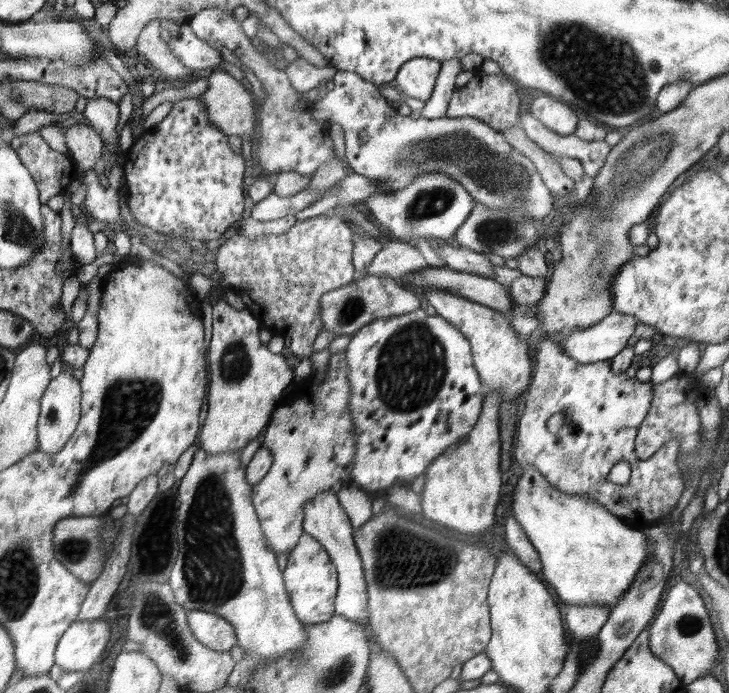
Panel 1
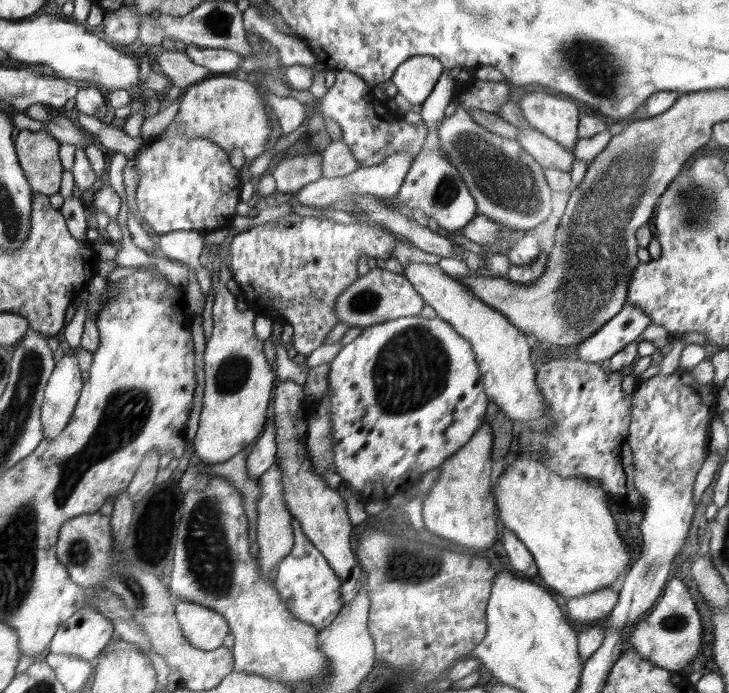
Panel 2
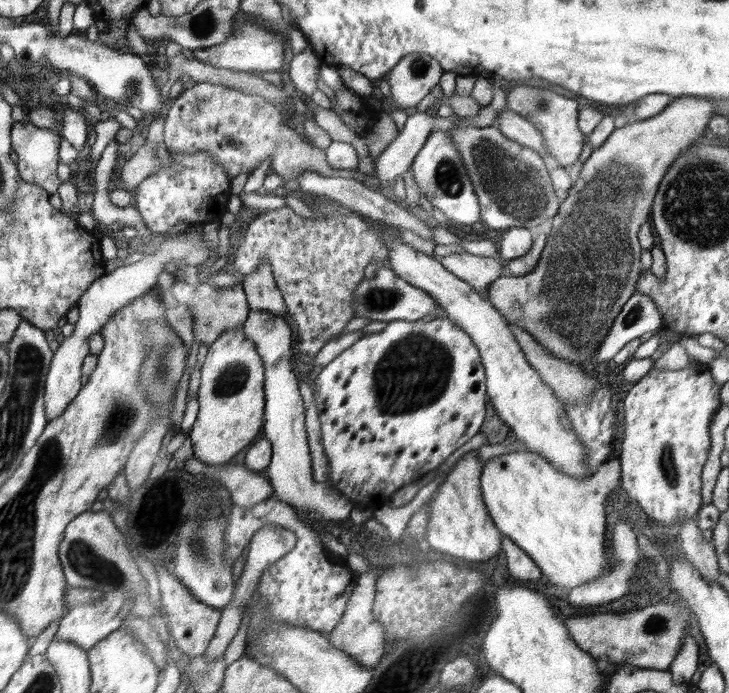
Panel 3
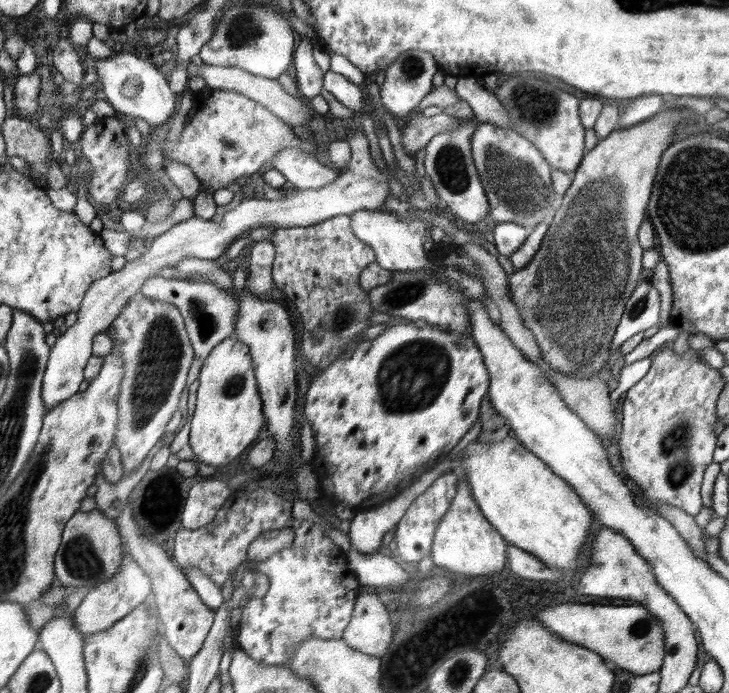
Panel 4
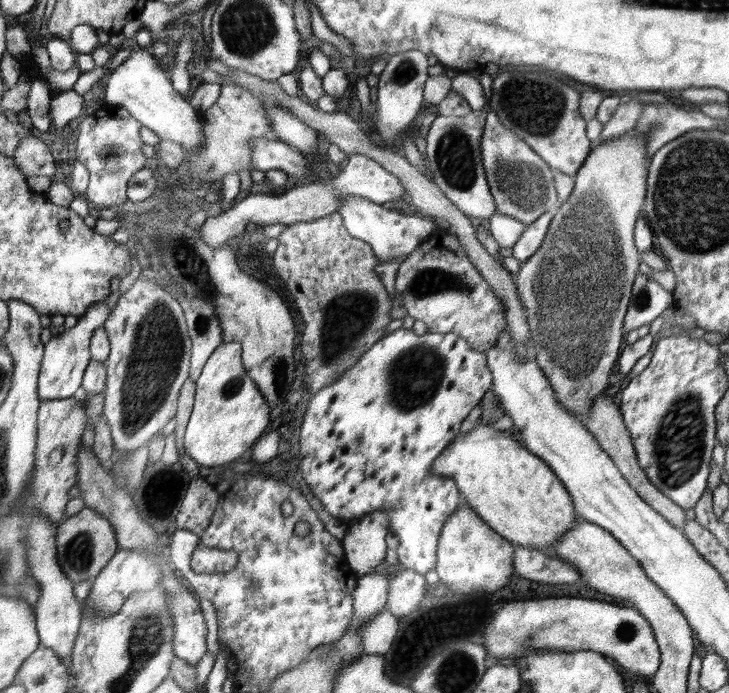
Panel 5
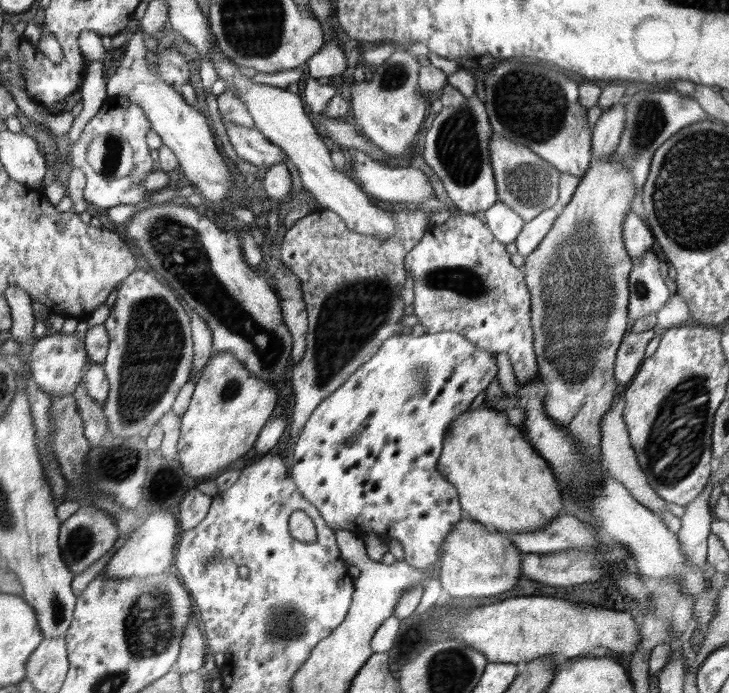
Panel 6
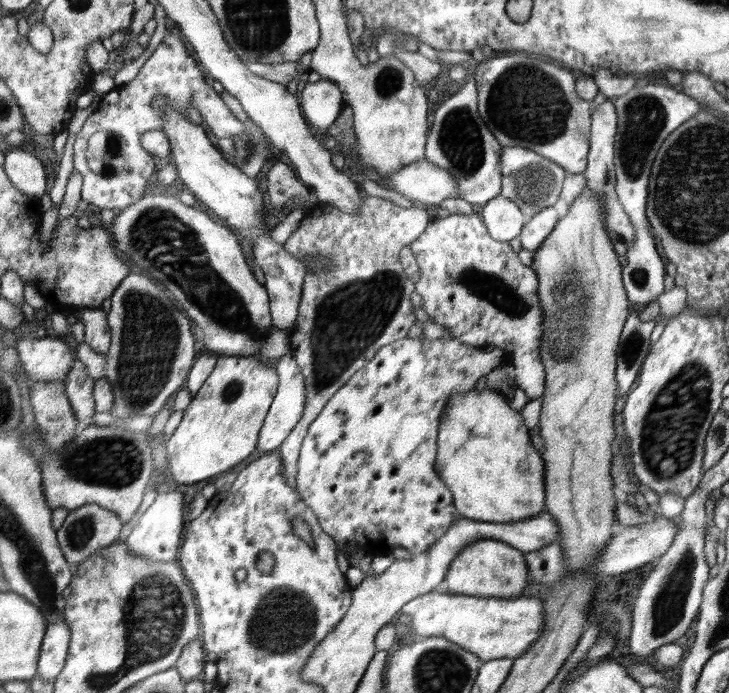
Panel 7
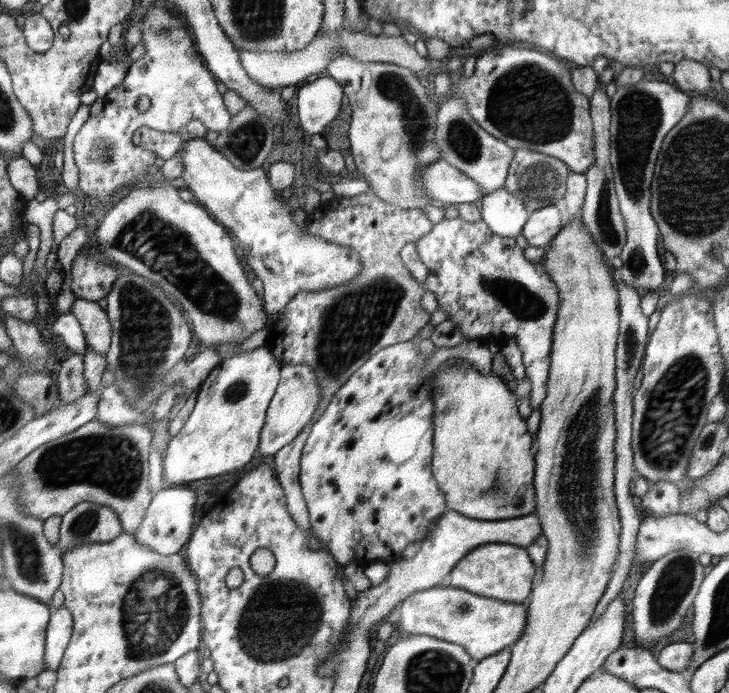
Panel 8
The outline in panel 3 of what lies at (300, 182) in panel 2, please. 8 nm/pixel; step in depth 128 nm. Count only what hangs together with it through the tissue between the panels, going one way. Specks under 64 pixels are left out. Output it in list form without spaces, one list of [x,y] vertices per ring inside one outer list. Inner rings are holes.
[[[197,83],[184,89],[171,105],[164,124],[163,146],[172,155],[209,155],[230,179],[239,174],[251,174],[268,158],[273,159],[271,166],[286,182],[296,179],[304,170],[323,176],[358,178],[356,171],[332,169],[327,164],[325,150],[312,146],[296,130],[284,124],[280,111],[258,94],[244,94],[224,84]]]

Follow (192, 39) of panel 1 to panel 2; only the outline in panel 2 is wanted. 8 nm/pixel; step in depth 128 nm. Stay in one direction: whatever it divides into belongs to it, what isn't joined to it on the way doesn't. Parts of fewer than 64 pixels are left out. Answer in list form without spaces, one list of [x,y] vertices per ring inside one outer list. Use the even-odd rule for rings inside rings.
[[[186,44],[183,50],[194,63],[210,69],[214,74],[225,74],[236,70],[240,62],[245,59],[244,55],[224,48],[200,48],[194,44]]]

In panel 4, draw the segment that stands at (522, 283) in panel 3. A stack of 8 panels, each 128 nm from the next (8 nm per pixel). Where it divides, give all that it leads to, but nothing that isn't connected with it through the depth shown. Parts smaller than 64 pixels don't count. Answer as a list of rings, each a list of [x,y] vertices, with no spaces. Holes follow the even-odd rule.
[[[665,107],[649,120],[631,128],[617,128],[609,136],[606,136],[603,140],[599,140],[598,144],[596,144],[596,146],[584,156],[582,162],[580,162],[579,168],[573,175],[571,186],[565,193],[562,207],[555,210],[551,215],[553,221],[543,238],[540,250],[532,257],[530,263],[526,264],[525,268],[515,270],[514,274],[509,276],[510,297],[512,297],[512,301],[516,303],[516,307],[518,307],[518,311],[520,311],[522,322],[532,331],[544,362],[546,362],[554,372],[560,372],[562,376],[568,376],[568,378],[590,378],[596,375],[597,372],[600,372],[600,370],[604,368],[604,365],[609,362],[608,358],[610,358],[612,338],[614,338],[616,327],[623,315],[626,301],[630,298],[633,290],[638,286],[641,280],[643,269],[641,261],[644,250],[640,246],[638,232],[642,221],[647,218],[646,206],[648,206],[648,198],[650,198],[650,192],[652,192],[652,180],[654,180],[654,176],[656,176],[658,162],[660,162],[664,150],[667,150],[668,146],[673,144],[672,136],[675,132],[675,128],[679,128],[679,124],[686,124],[693,119],[693,116],[680,119],[678,118],[678,112],[676,112],[676,118],[674,118],[674,110],[682,110],[682,108],[674,109]]]

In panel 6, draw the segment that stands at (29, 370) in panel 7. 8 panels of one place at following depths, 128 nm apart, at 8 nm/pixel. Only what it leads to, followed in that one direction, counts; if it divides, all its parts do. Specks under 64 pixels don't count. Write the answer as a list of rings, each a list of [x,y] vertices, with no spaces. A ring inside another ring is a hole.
[[[53,332],[38,338],[28,353],[28,365],[32,379],[46,394],[74,394],[78,381],[83,377],[84,365],[88,362],[85,341],[80,340],[76,332],[72,334]]]

